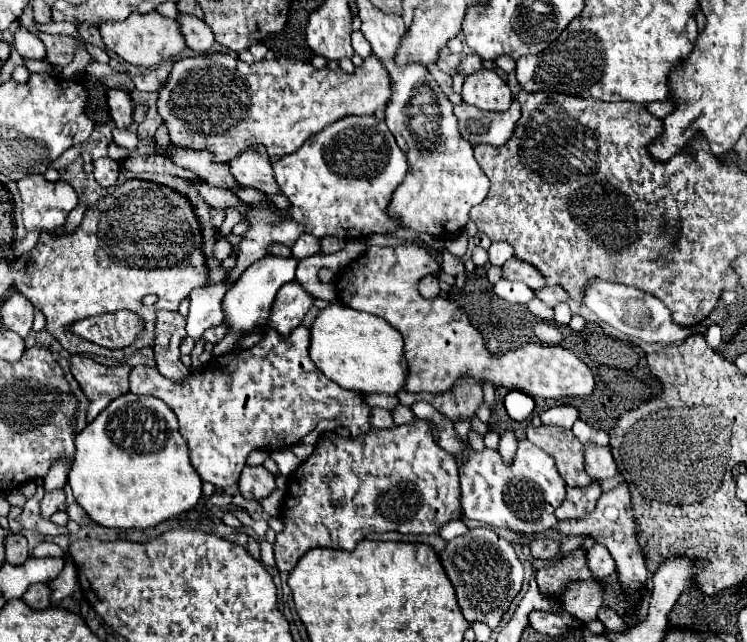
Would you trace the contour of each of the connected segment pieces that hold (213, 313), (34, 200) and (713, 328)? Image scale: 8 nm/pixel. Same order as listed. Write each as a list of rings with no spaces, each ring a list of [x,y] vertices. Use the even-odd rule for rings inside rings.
[[[224,283],[204,285],[190,293],[190,313],[186,331],[192,339],[200,339],[200,335],[214,325],[220,325],[224,319],[222,313],[222,297],[228,291]]]
[[[26,175],[18,181],[18,189],[24,201],[24,227],[54,231],[62,227],[66,215],[78,205],[76,191],[64,183],[50,183],[44,175]]]
[[[710,325],[704,337],[706,337],[706,343],[708,343],[712,349],[718,349],[718,345],[720,345],[720,341],[722,341],[722,329],[720,329],[720,325]]]

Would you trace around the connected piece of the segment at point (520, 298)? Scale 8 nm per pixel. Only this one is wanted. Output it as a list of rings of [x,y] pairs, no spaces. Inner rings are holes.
[[[502,279],[502,281],[498,281],[494,285],[494,293],[498,297],[502,297],[504,301],[508,301],[508,303],[520,303],[520,305],[526,305],[526,303],[530,303],[534,299],[534,291],[528,285],[510,283],[506,279]]]

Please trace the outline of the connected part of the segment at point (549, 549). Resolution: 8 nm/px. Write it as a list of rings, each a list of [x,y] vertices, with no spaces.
[[[540,537],[532,541],[530,547],[532,547],[532,557],[536,559],[552,559],[562,551],[562,543],[552,537]]]

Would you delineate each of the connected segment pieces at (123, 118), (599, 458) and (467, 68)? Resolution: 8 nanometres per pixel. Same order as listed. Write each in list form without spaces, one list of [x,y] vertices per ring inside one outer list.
[[[110,91],[108,93],[110,115],[118,129],[128,129],[132,125],[132,103],[128,93],[124,91]]]
[[[586,445],[584,457],[586,457],[586,461],[584,461],[586,473],[592,479],[604,481],[604,479],[610,479],[610,477],[616,477],[618,475],[618,467],[616,467],[616,463],[614,463],[608,447]]]
[[[464,55],[462,61],[456,67],[456,73],[468,77],[468,75],[474,75],[476,71],[480,71],[480,69],[482,69],[482,59],[478,55]]]

